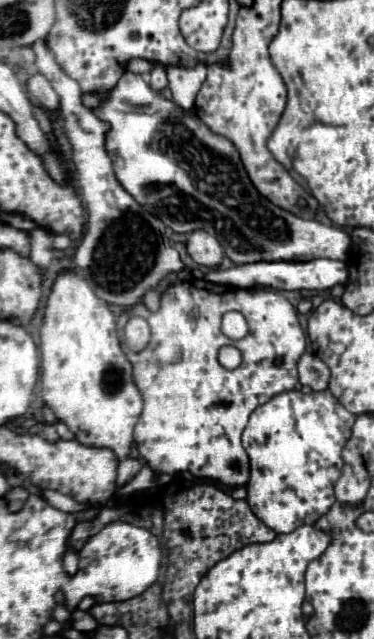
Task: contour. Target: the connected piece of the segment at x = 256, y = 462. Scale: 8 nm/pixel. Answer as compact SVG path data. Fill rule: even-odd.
M330 390L322 392L282 392L274 396L270 402L256 408L248 420L248 426L242 434L244 450L250 456L250 480L246 484L248 498L252 512L260 518L268 528L274 532L294 532L304 524L314 524L322 514L330 510L336 502L334 498L334 482L340 478L342 472L342 448L352 434L352 424L356 416L348 412L332 394Z

